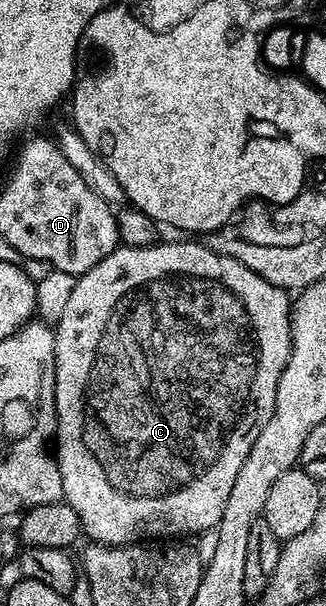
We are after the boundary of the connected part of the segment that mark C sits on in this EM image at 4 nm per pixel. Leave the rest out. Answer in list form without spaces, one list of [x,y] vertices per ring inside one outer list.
[[[204,243],[166,244],[151,248],[118,247],[97,266],[78,277],[73,294],[65,305],[65,314],[55,329],[55,438],[53,451],[59,461],[63,500],[77,510],[83,527],[82,535],[96,544],[138,544],[146,536],[191,538],[210,532],[223,517],[229,490],[245,466],[245,458],[253,450],[257,436],[269,422],[275,405],[275,391],[283,372],[283,361],[291,338],[291,305],[284,289],[265,282],[249,266],[241,266],[228,256],[217,254]]]

